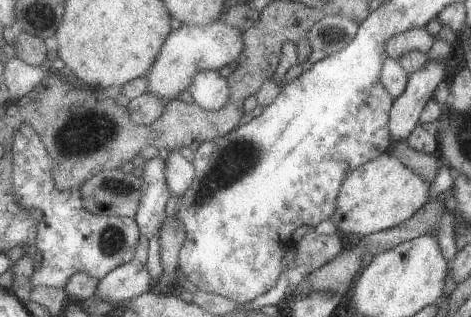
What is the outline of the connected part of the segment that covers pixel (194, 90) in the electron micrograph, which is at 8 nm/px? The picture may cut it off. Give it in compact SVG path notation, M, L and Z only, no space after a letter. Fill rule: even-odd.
M206 70L199 73L188 91L203 110L225 109L231 100L227 78L223 77L219 71Z

